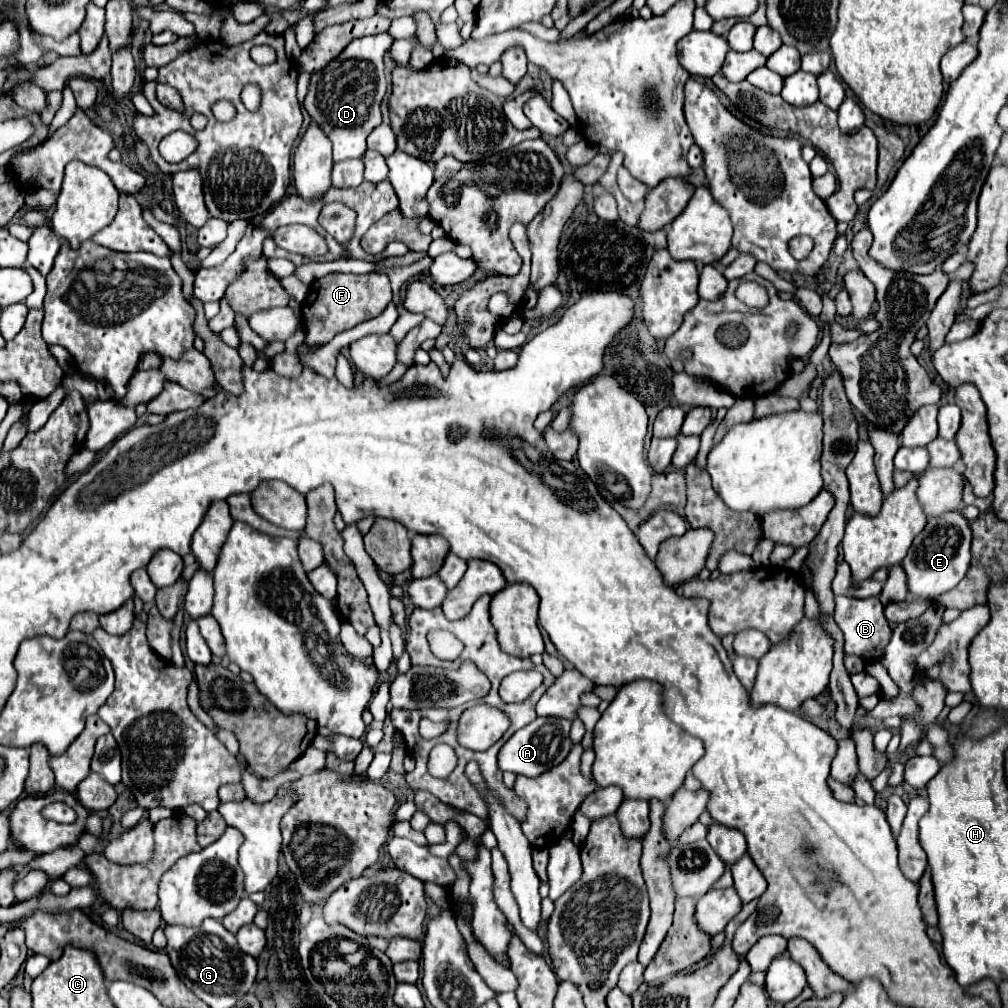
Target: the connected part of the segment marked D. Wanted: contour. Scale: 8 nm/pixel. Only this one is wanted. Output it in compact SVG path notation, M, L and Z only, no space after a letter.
M388 32L358 38L350 42L330 66L314 72L310 78L304 108L312 122L330 138L336 162L362 158L366 152L366 136L382 122L380 104L388 84L384 78L384 52L392 42L394 38Z

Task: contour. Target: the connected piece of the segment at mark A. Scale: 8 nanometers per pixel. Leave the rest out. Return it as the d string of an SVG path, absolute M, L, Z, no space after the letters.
M536 718L528 726L514 732L514 736L500 748L498 752L498 767L502 772L512 772L520 776L540 776L554 768L568 756L572 744L570 744L570 724L562 722L560 718Z

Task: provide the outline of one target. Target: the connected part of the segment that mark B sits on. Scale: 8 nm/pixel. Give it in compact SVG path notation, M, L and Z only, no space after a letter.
M836 596L836 624L840 626L840 630L844 632L844 652L846 654L858 654L860 658L864 658L866 662L874 662L880 660L882 650L886 646L886 642L890 640L890 626L888 620L884 618L884 606L880 602L880 598L856 599L846 598L846 596Z

